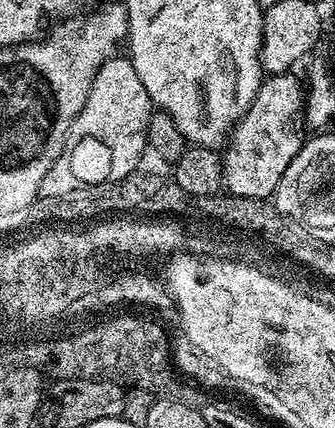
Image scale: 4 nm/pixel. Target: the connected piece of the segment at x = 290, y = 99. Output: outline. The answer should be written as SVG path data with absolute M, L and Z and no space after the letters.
M294 73L272 75L263 78L259 91L243 117L229 134L228 142L221 152L222 181L225 190L234 197L252 197L269 200L274 190L280 185L280 177L284 177L284 169L292 165L296 153L302 148L304 135L298 132L298 119L304 107L304 83Z

